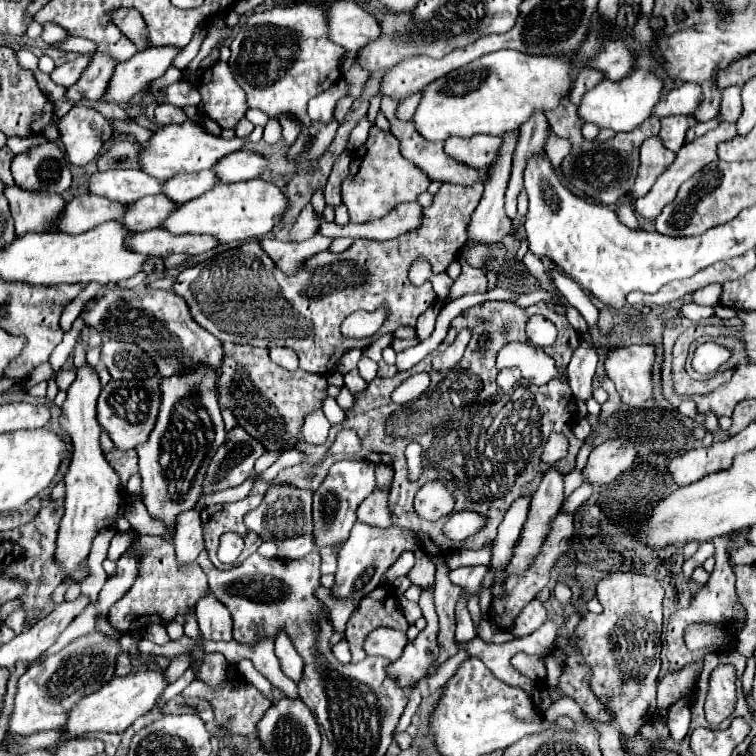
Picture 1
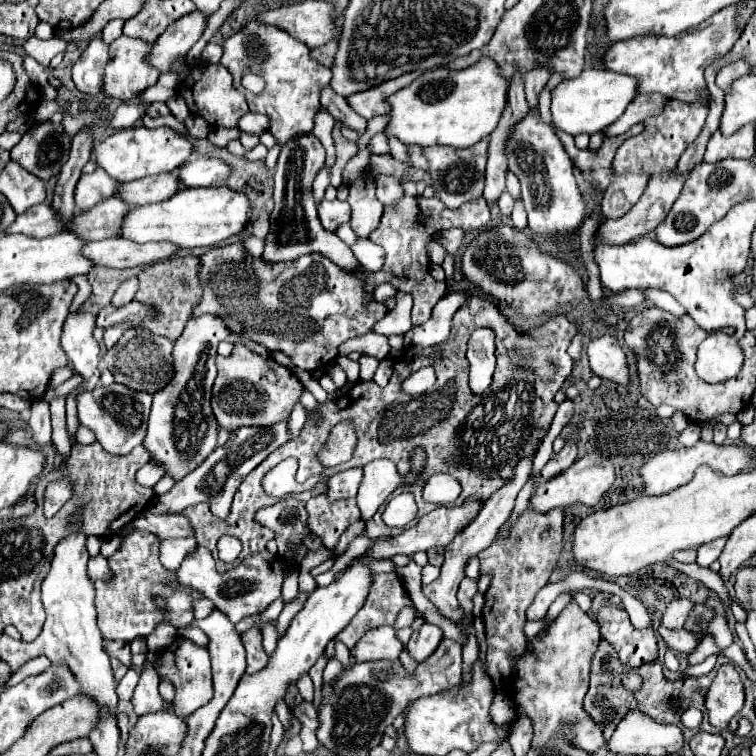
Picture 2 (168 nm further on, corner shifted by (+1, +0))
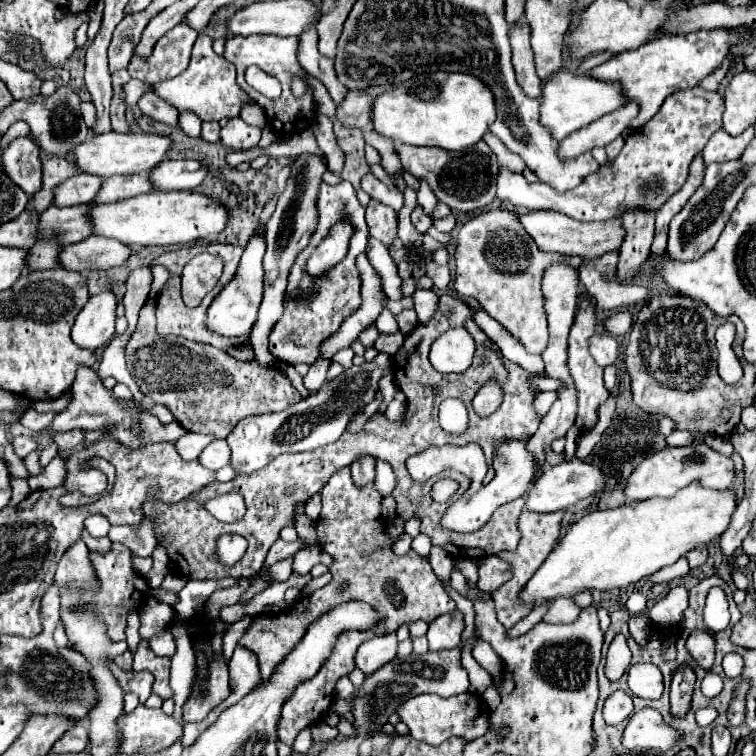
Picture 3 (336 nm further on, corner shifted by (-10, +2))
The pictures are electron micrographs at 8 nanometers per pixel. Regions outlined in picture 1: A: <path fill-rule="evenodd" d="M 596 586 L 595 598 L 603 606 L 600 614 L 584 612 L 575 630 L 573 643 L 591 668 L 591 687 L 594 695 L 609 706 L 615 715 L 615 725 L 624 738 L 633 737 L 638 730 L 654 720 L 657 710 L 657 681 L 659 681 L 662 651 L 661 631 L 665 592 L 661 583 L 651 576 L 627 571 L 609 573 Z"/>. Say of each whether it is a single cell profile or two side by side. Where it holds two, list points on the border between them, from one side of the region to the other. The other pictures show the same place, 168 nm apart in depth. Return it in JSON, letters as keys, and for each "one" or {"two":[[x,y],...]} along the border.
{"A":"one"}

